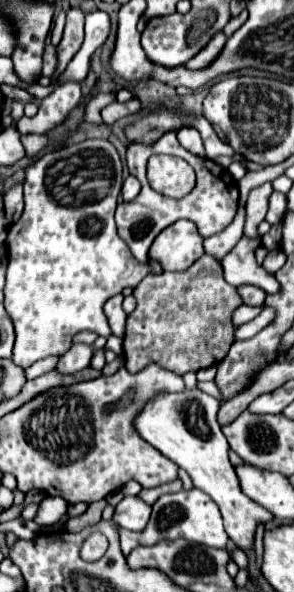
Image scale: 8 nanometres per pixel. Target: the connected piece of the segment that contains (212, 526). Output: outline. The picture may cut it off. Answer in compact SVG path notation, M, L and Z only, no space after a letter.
M193 488L191 492L181 490L177 494L165 494L161 496L155 504L153 504L153 512L149 518L149 524L145 526L145 530L134 532L119 528L119 538L121 538L121 550L127 556L133 548L137 548L137 544L157 544L157 540L177 540L177 538L185 538L189 542L197 542L197 544L205 544L211 548L225 548L229 542L229 536L223 528L223 518L221 512L217 508L217 504L201 490Z

